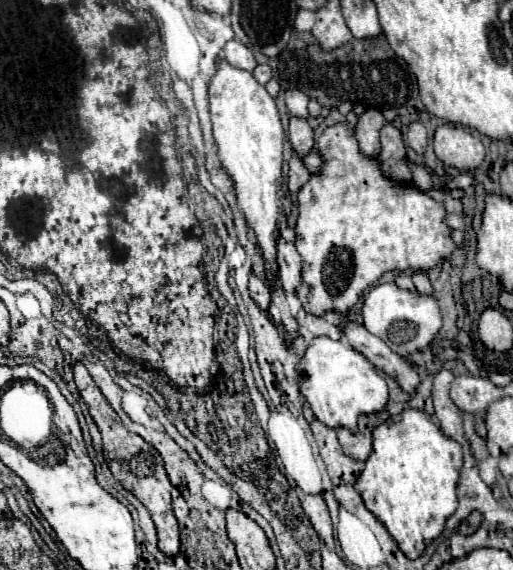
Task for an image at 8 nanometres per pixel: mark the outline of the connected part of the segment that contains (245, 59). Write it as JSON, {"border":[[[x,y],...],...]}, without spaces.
{"border":[[[232,39],[224,45],[224,59],[234,65],[234,67],[240,67],[240,69],[246,69],[246,71],[254,71],[256,67],[256,59],[252,55],[252,51],[248,47],[244,47],[244,43]]]}

